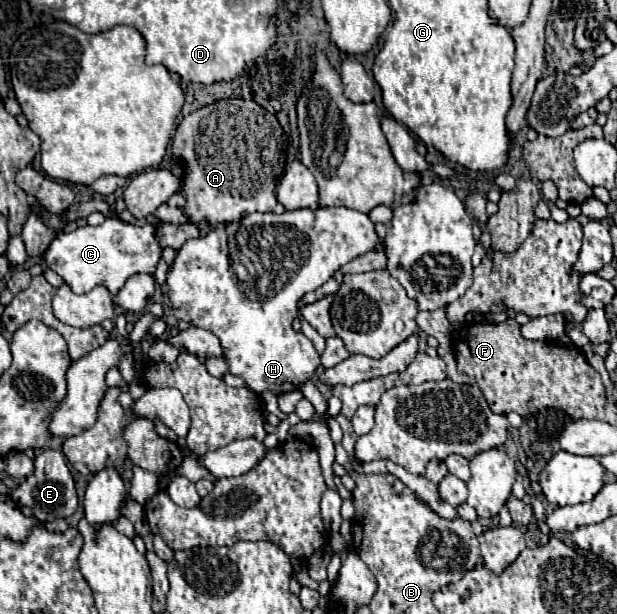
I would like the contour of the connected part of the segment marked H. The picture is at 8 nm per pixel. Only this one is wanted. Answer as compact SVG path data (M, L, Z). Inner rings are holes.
M318 207L316 211L312 209L286 211L282 215L276 215L274 225L270 215L270 227L274 229L272 249L270 245L264 245L264 249L256 253L256 261L252 261L252 267L248 267L250 261L246 261L246 277L238 279L238 275L232 269L230 237L236 235L236 231L240 229L240 223L230 223L230 233L228 233L228 225L220 225L214 231L210 231L206 237L186 241L184 247L178 251L166 281L168 297L174 307L176 319L212 331L220 339L220 345L224 349L224 361L230 373L244 379L246 387L258 395L264 391L272 391L274 395L294 391L316 371L316 367L320 365L320 355L316 353L312 341L308 341L302 333L296 333L292 329L292 321L298 317L298 301L304 297L304 293L324 285L342 265L346 265L358 255L376 251L380 245L380 237L370 217L366 213L360 213L348 207Z

